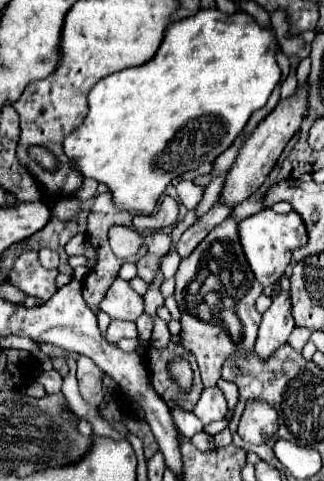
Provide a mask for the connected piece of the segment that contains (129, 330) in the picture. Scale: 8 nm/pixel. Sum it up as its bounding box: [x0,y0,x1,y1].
[106,319,138,344]

